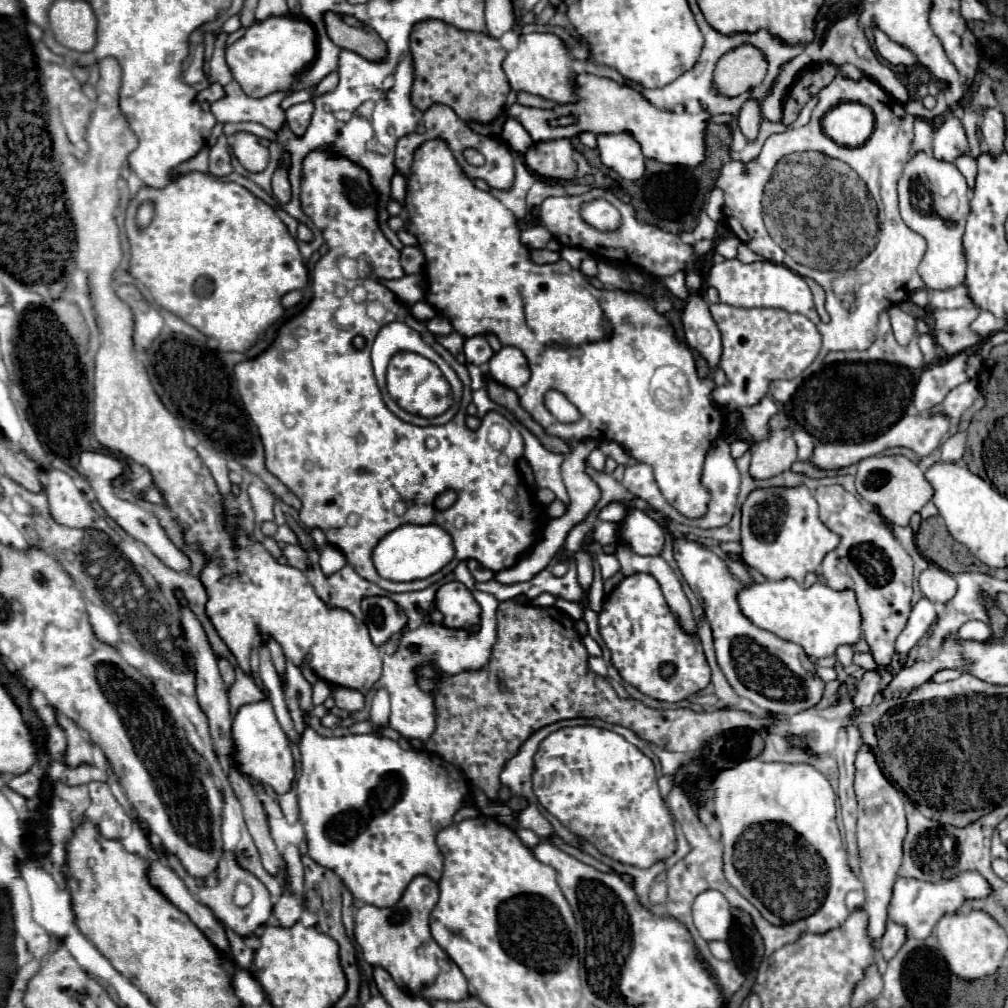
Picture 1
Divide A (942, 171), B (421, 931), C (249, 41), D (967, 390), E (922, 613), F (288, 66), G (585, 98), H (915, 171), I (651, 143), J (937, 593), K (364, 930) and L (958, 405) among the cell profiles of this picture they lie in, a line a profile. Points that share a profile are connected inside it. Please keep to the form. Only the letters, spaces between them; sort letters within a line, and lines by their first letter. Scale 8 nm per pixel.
A H
B K
C F
D L
E
G I
J

